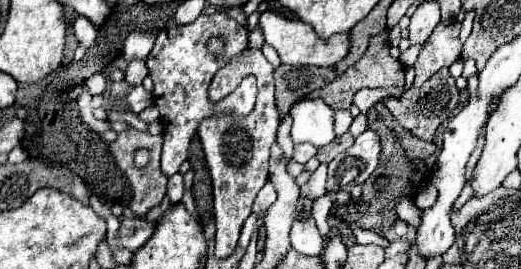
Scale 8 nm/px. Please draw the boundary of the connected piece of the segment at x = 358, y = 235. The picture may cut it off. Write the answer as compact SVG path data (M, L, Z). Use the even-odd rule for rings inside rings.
M353 223L349 224L349 228L352 230L358 244L375 244L383 248L388 247L390 244L388 240L379 236L374 231L363 230L362 228Z

